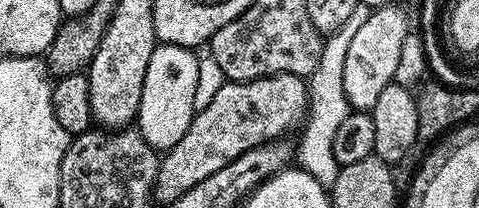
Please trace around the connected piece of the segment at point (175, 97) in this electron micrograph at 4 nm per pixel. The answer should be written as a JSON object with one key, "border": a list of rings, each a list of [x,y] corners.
{"border":[[[157,44],[152,51],[152,59],[148,59],[148,72],[144,75],[144,95],[140,95],[140,107],[138,108],[138,116],[136,118],[136,129],[142,134],[142,137],[157,151],[169,151],[173,145],[180,143],[180,139],[184,139],[184,135],[188,131],[188,127],[192,123],[195,115],[196,103],[196,79],[198,77],[198,58],[199,54],[194,49],[185,49],[179,45]]]}

